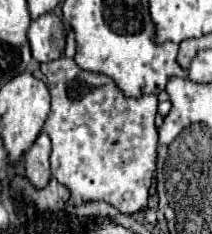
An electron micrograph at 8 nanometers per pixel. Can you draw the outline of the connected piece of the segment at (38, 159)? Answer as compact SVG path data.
M40 133L32 149L24 155L24 167L26 167L26 177L36 189L44 189L48 181L52 179L52 169L50 169L50 153L52 153L52 143L46 133Z

